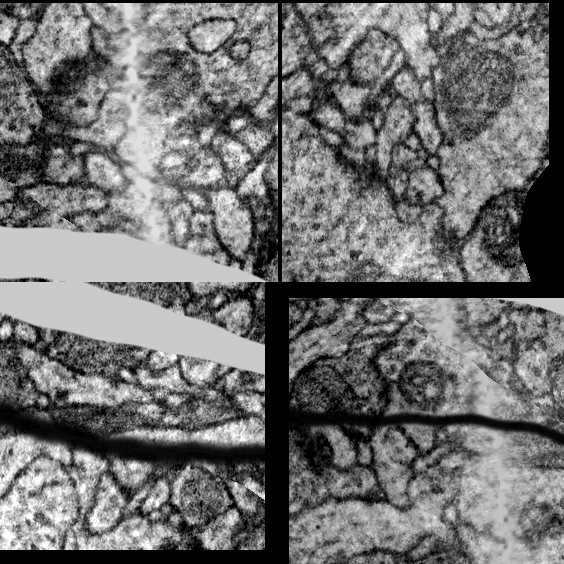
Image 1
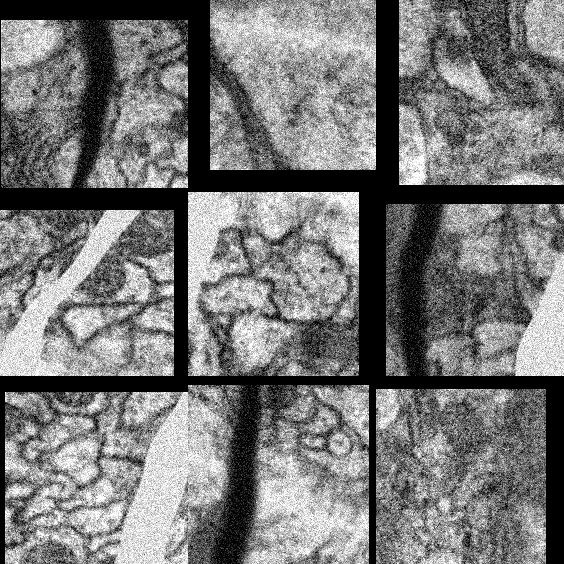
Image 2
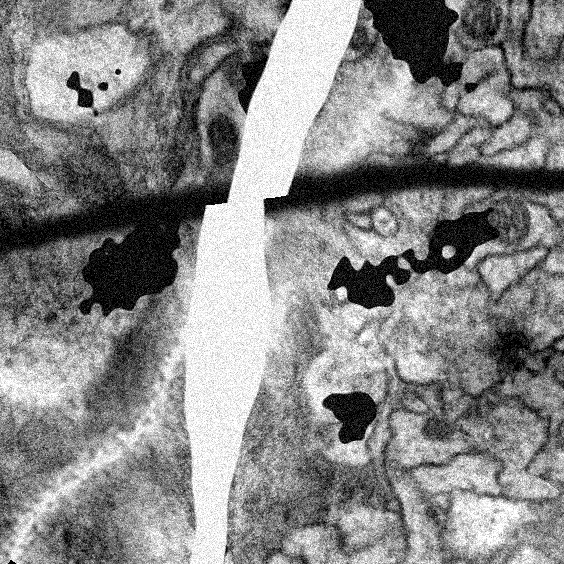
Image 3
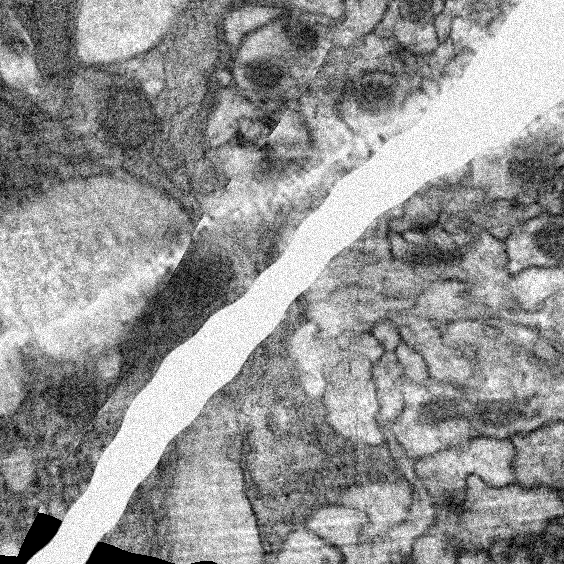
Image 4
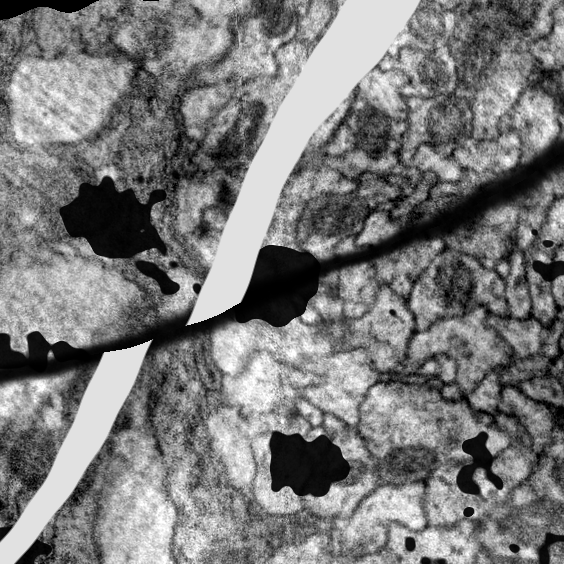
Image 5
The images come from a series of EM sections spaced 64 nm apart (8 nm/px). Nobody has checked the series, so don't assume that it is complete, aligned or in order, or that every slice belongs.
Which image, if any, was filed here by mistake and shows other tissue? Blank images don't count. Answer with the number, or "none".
1

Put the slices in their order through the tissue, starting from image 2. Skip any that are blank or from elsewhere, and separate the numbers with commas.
2, 3, 4, 5

